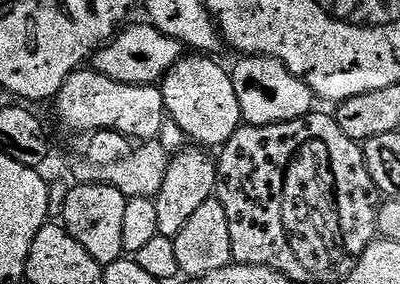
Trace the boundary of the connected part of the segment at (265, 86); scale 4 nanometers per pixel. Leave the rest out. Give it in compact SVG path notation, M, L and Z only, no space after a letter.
M243 55L235 69L230 70L233 91L237 91L237 104L248 125L272 125L289 119L297 119L316 108L315 93L304 81L294 77L280 61L272 57Z

